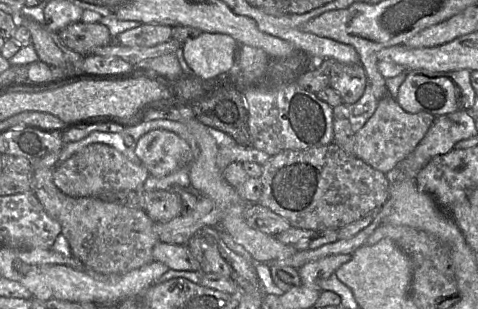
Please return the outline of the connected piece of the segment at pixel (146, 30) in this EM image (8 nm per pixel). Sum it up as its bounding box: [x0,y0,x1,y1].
[114,23,172,47]

